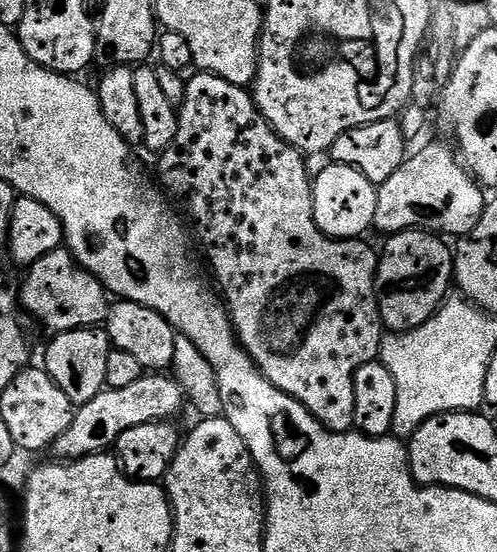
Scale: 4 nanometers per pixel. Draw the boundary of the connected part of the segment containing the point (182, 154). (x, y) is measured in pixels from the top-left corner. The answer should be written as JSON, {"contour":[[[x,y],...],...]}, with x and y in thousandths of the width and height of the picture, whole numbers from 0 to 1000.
{"contour":[[[396,132],[390,138],[390,143],[382,141],[372,154],[372,179],[364,185],[356,212],[360,241],[352,241],[348,261],[322,275],[318,286],[324,288],[316,295],[316,310],[324,315],[322,337],[342,355],[348,351],[364,366],[362,380],[374,391],[380,388],[396,402],[394,438],[402,453],[404,447],[412,453],[410,467],[416,476],[416,467],[421,467],[419,482],[425,486],[427,504],[449,536],[453,554],[461,560],[469,596],[477,603],[477,612],[485,616],[485,627],[507,647],[509,658],[533,679],[533,687],[545,690],[545,697],[553,697],[569,712],[594,719],[594,726],[608,730],[660,781],[708,783],[714,763],[710,685],[722,667],[753,656],[767,641],[771,587],[759,551],[761,457],[748,455],[726,433],[670,433],[642,415],[630,377],[630,324],[626,310],[622,317],[620,306],[614,304],[616,283],[596,274],[569,248],[557,245],[549,230],[525,208],[517,188],[509,185],[507,170],[495,159],[475,158],[465,154],[465,147],[439,143],[419,132]]]}

